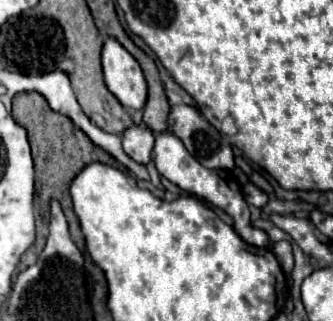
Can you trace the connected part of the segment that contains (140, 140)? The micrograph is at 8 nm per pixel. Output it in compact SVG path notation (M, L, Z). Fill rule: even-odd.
M132 125L122 135L124 151L138 163L146 165L154 147L154 133L146 125Z

